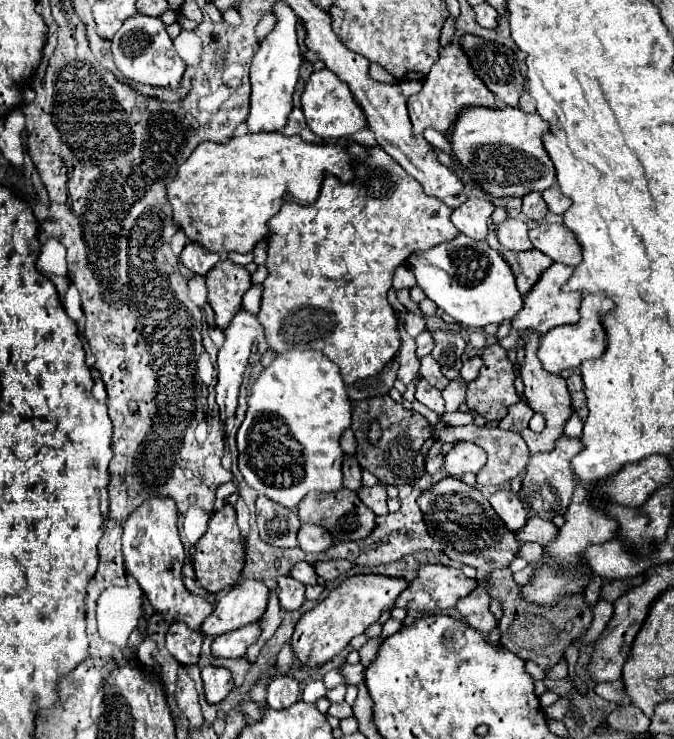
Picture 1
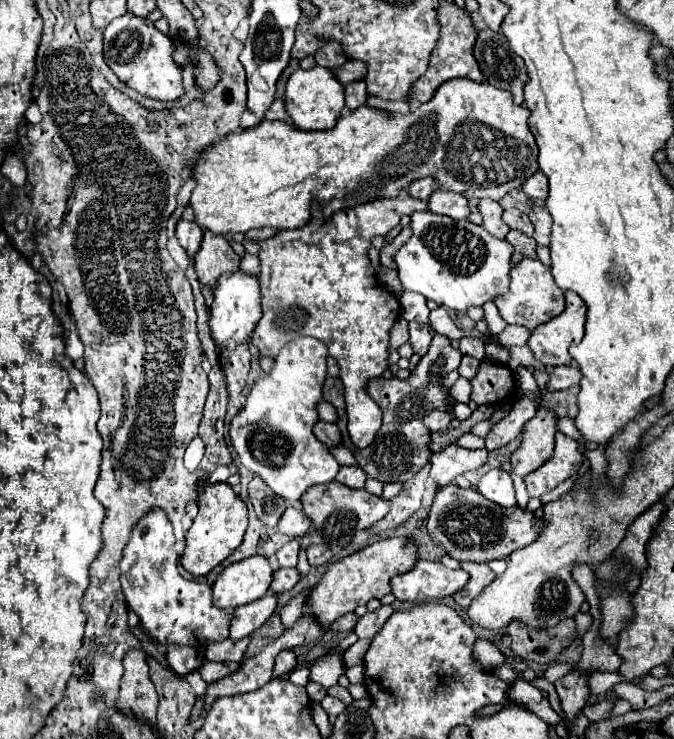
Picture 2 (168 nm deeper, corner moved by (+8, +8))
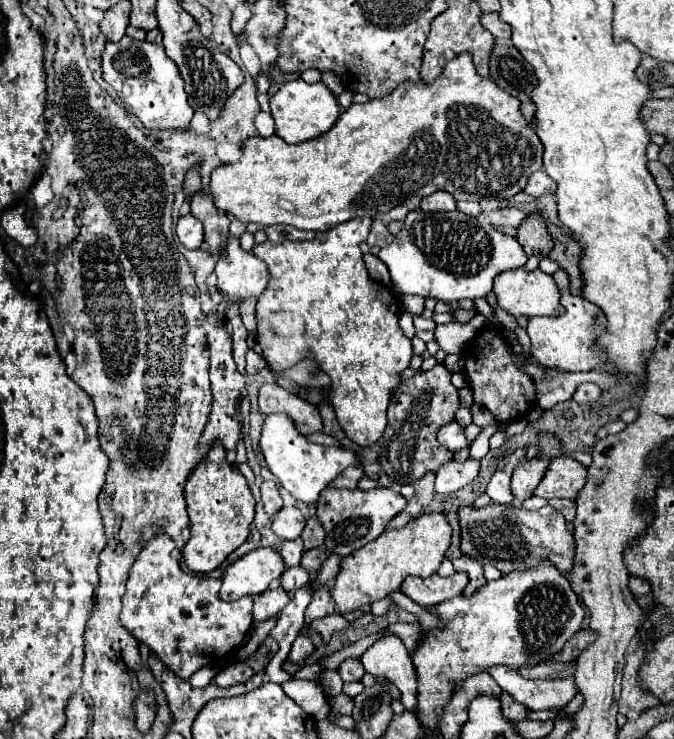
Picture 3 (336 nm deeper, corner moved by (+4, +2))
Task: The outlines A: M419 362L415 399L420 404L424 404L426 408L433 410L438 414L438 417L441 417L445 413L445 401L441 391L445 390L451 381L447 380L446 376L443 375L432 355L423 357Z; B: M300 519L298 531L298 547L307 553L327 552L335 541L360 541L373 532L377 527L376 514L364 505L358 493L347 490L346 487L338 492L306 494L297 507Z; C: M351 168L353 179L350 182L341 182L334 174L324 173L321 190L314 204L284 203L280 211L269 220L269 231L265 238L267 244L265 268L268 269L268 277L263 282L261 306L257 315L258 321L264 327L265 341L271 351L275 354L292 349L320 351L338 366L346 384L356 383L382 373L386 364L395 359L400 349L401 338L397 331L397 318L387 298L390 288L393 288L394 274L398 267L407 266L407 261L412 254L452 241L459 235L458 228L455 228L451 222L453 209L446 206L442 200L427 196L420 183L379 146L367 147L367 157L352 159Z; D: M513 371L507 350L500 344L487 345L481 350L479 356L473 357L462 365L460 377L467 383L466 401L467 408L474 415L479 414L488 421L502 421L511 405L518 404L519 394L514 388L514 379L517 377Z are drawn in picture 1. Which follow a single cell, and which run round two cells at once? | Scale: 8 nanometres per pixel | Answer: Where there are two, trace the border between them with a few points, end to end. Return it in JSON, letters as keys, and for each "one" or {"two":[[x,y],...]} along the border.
{"A":{"two":[[418,373],[429,381],[440,391]]},"B":{"two":[[301,523],[319,524],[335,540]]},"C":"one","D":{"two":[[480,356],[481,366],[478,375],[467,383]]}}

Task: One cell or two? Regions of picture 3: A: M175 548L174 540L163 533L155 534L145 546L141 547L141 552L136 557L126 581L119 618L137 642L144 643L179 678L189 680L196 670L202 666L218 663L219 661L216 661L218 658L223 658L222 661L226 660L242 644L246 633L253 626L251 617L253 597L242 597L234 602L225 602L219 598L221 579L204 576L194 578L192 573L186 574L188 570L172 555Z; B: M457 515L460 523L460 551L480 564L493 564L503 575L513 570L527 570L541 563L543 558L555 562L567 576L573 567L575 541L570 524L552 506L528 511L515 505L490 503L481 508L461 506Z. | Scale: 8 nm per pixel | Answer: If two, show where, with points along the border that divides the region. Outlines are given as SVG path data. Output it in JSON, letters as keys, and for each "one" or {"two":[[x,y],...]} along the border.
{"A":"one","B":"one"}

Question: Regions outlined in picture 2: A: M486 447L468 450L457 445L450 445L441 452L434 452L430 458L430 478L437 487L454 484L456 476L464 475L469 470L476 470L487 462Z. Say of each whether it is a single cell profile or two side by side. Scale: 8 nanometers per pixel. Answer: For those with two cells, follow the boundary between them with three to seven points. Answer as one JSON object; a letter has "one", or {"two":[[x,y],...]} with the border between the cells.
{"A":"one"}

